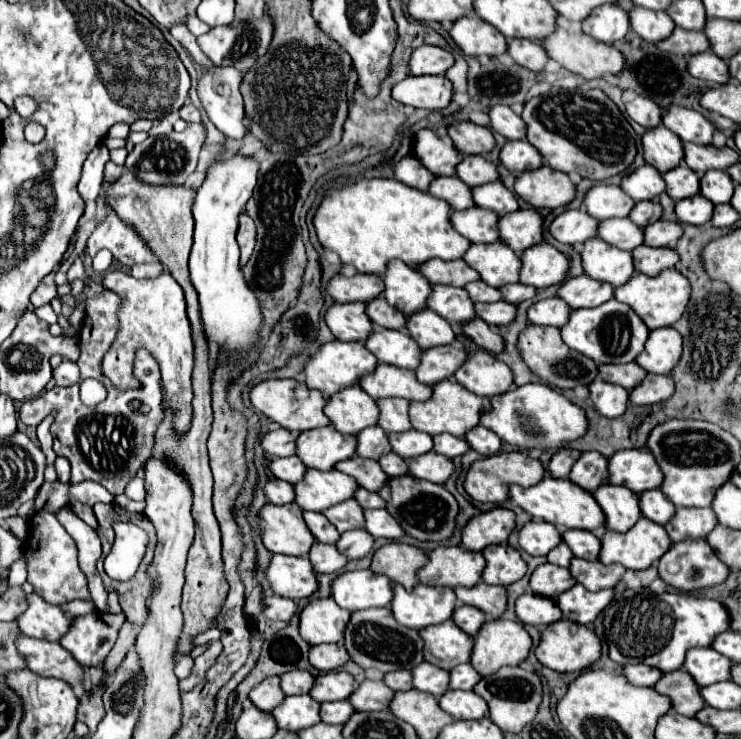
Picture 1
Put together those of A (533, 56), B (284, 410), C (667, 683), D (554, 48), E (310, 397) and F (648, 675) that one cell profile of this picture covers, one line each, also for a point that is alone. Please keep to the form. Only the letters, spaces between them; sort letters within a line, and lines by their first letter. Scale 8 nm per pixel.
A
B E
C
D
F

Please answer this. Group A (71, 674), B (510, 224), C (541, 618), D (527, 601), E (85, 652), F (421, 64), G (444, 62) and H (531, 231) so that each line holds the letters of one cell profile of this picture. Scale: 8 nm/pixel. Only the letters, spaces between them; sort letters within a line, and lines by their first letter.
A
B H
C D
E
F G

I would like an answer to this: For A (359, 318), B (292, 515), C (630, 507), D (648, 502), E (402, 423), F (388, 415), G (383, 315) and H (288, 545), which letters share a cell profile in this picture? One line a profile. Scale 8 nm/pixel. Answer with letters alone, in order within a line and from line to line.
A
B H
C
D
E F
G

